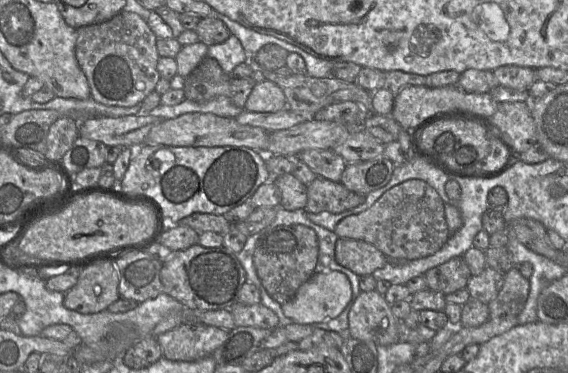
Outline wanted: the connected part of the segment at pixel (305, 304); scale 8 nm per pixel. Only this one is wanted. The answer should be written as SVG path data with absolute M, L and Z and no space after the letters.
M338 271L314 273L297 291L296 295L282 306L284 315L297 324L314 324L336 318L346 307L352 295L350 281Z

